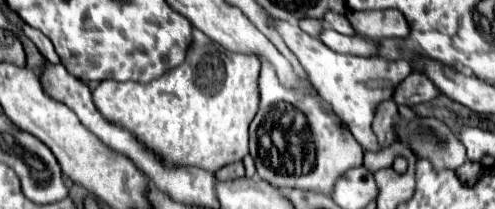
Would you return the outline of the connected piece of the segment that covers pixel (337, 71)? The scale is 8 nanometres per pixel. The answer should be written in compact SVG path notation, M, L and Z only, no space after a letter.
M273 17L273 27L281 35L285 45L291 49L291 53L301 61L301 67L309 75L309 79L315 85L315 89L319 91L319 95L349 125L353 137L359 141L359 145L367 151L377 151L379 143L371 129L373 111L381 101L393 97L397 83L401 83L411 73L411 65L403 59L385 61L379 55L377 57L355 57L355 55L335 53L333 49L323 45L319 39L301 31L299 25L291 25L291 23L275 19L275 17Z

